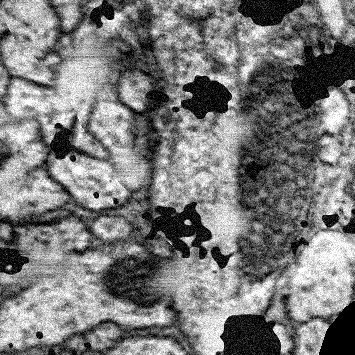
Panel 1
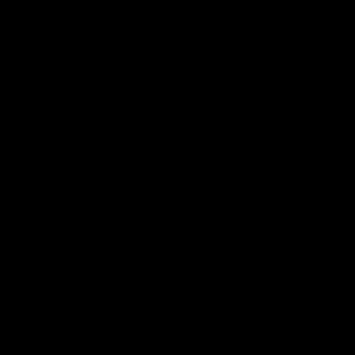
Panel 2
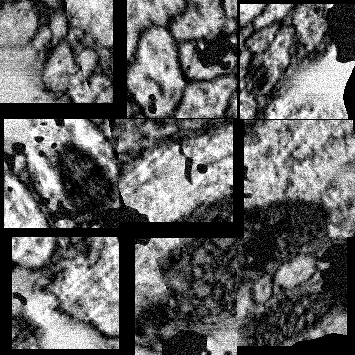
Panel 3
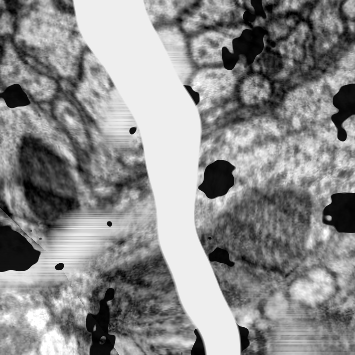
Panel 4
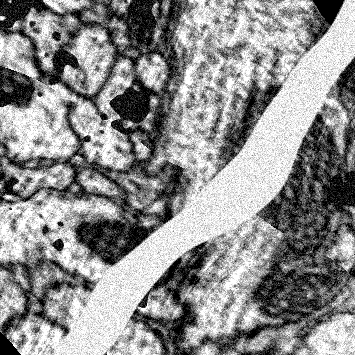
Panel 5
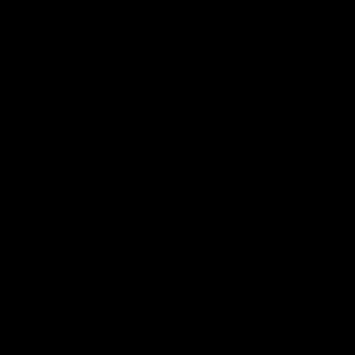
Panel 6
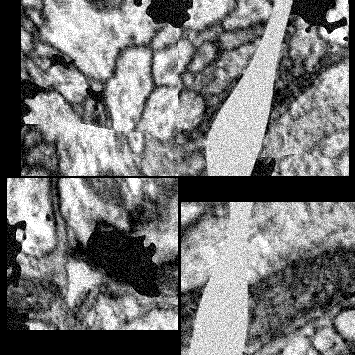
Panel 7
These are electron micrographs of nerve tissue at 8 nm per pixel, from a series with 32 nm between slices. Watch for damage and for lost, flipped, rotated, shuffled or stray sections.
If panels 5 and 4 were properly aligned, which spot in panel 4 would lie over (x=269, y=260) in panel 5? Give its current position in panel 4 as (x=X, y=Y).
(x=139, y=258)

